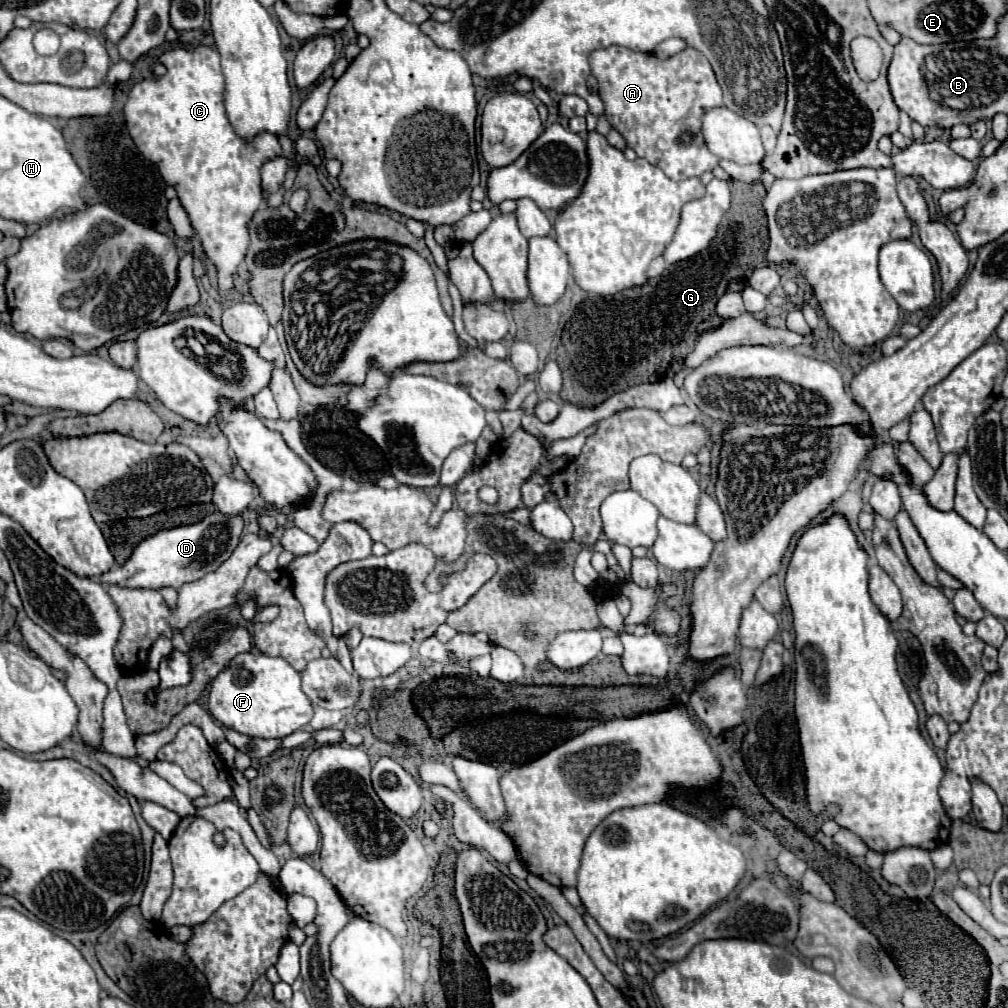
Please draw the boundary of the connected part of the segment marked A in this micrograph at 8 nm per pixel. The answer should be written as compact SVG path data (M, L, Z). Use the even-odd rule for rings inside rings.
M609 46L589 54L591 72L599 84L605 118L625 138L639 158L661 168L671 180L685 180L713 170L719 158L707 148L701 118L707 110L723 106L723 92L707 58L685 48L671 58Z

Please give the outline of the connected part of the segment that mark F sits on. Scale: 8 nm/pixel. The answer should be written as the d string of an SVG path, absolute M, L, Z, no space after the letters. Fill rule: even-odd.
M253 652L237 654L211 682L209 712L223 726L251 738L285 738L305 728L313 716L311 702L301 690L301 674L283 658Z

